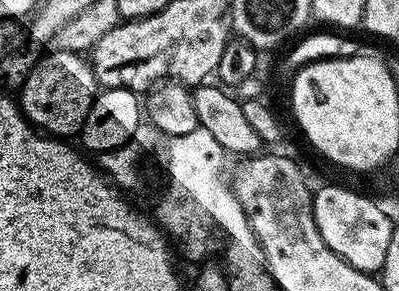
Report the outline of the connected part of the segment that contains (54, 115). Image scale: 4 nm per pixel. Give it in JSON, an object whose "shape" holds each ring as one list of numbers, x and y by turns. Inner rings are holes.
{"shape":[[51,50,48,56,34,61,23,88,17,92,17,103,23,109,23,117,40,132,56,138,67,138,70,132,78,133,82,129,99,91,93,66,86,55]]}

